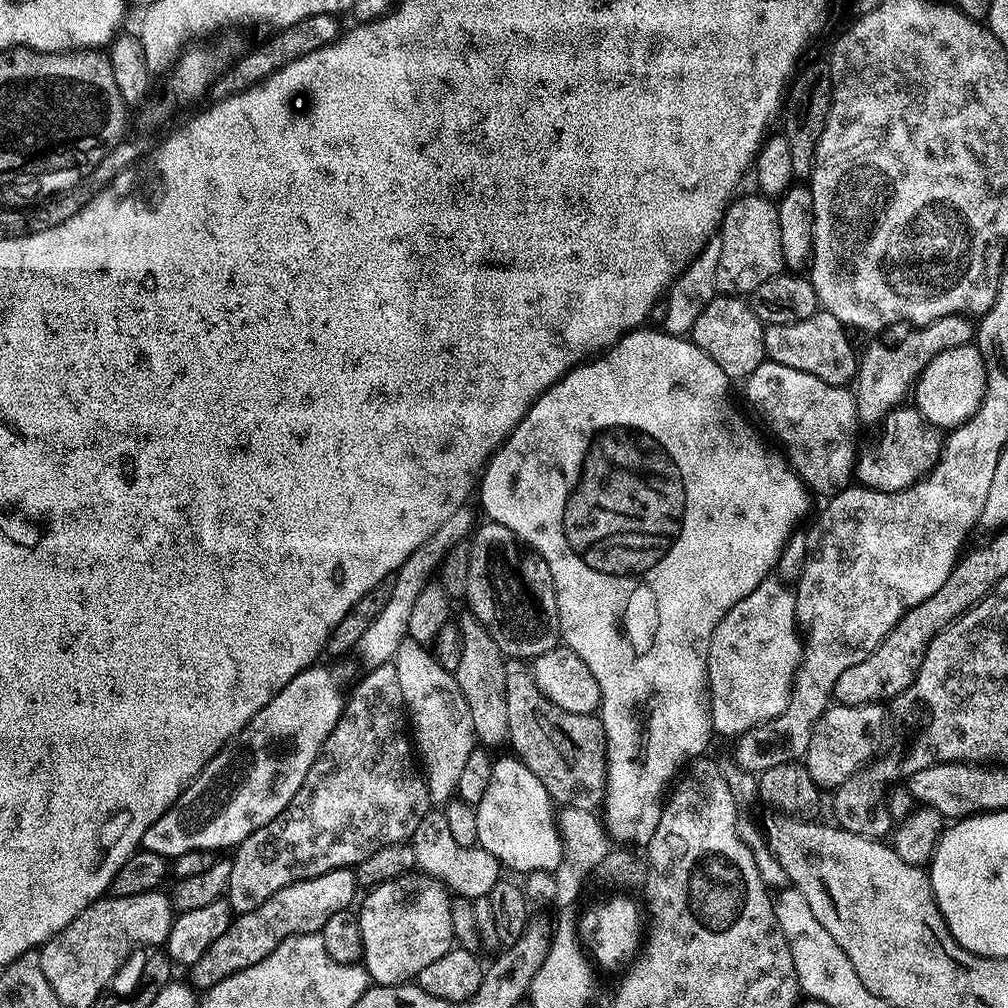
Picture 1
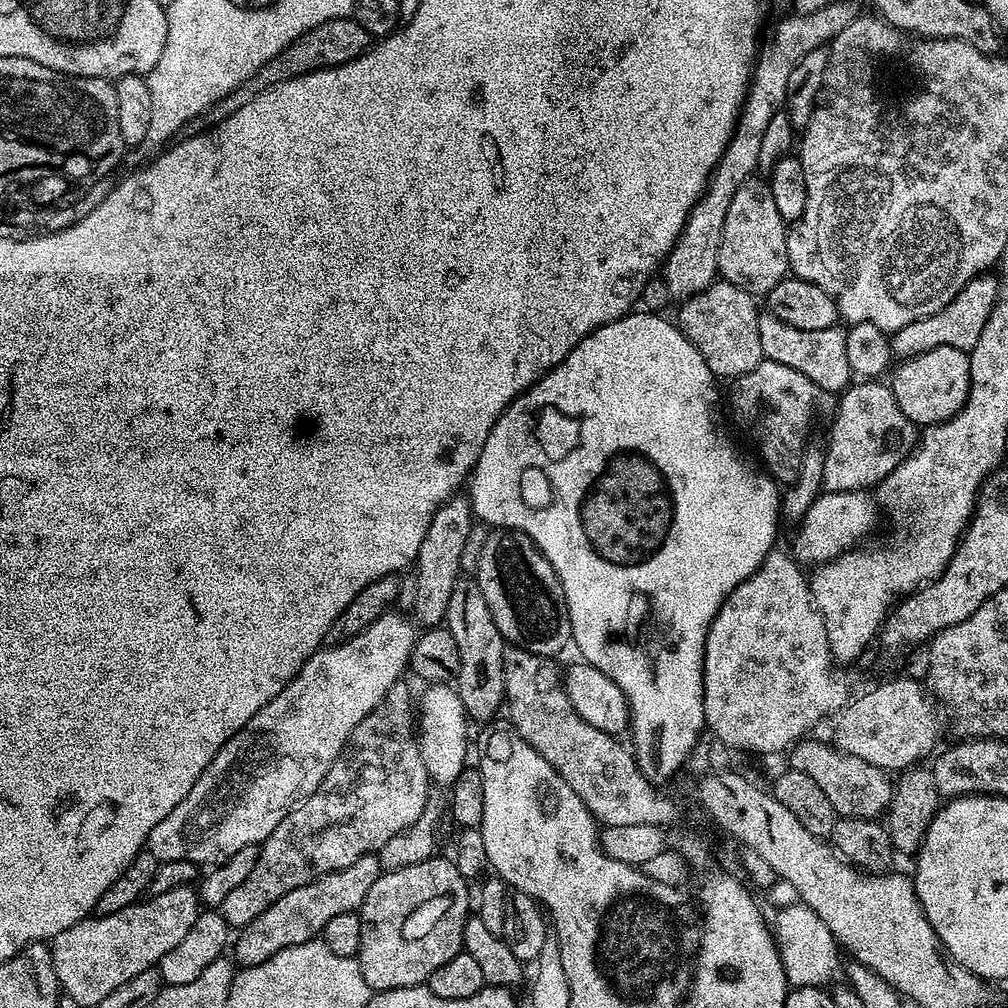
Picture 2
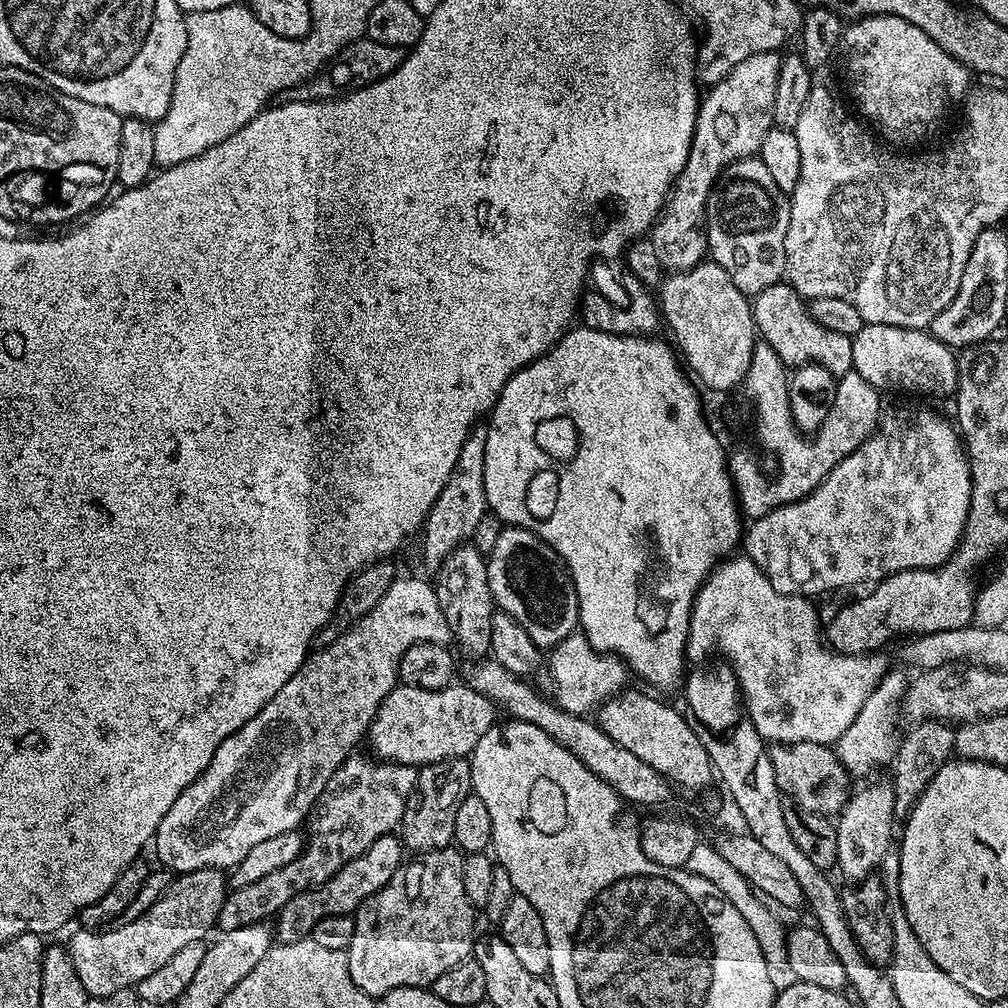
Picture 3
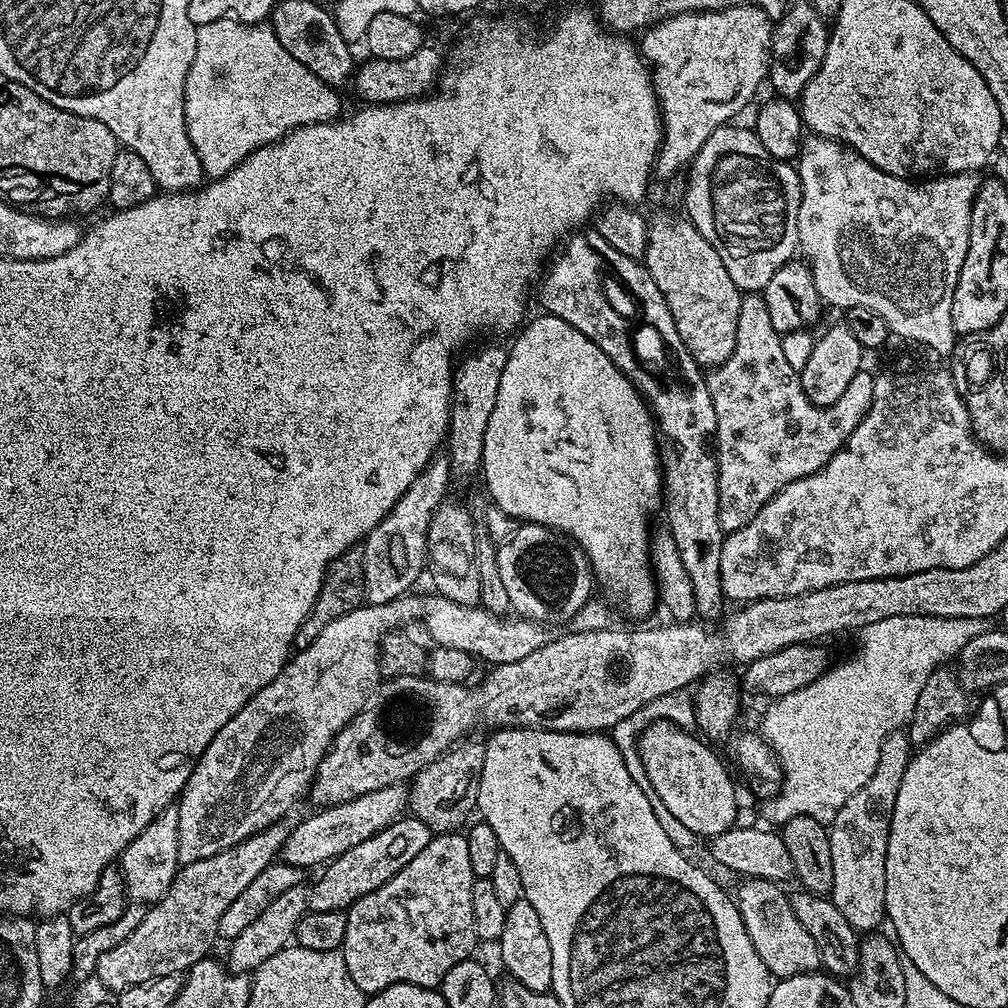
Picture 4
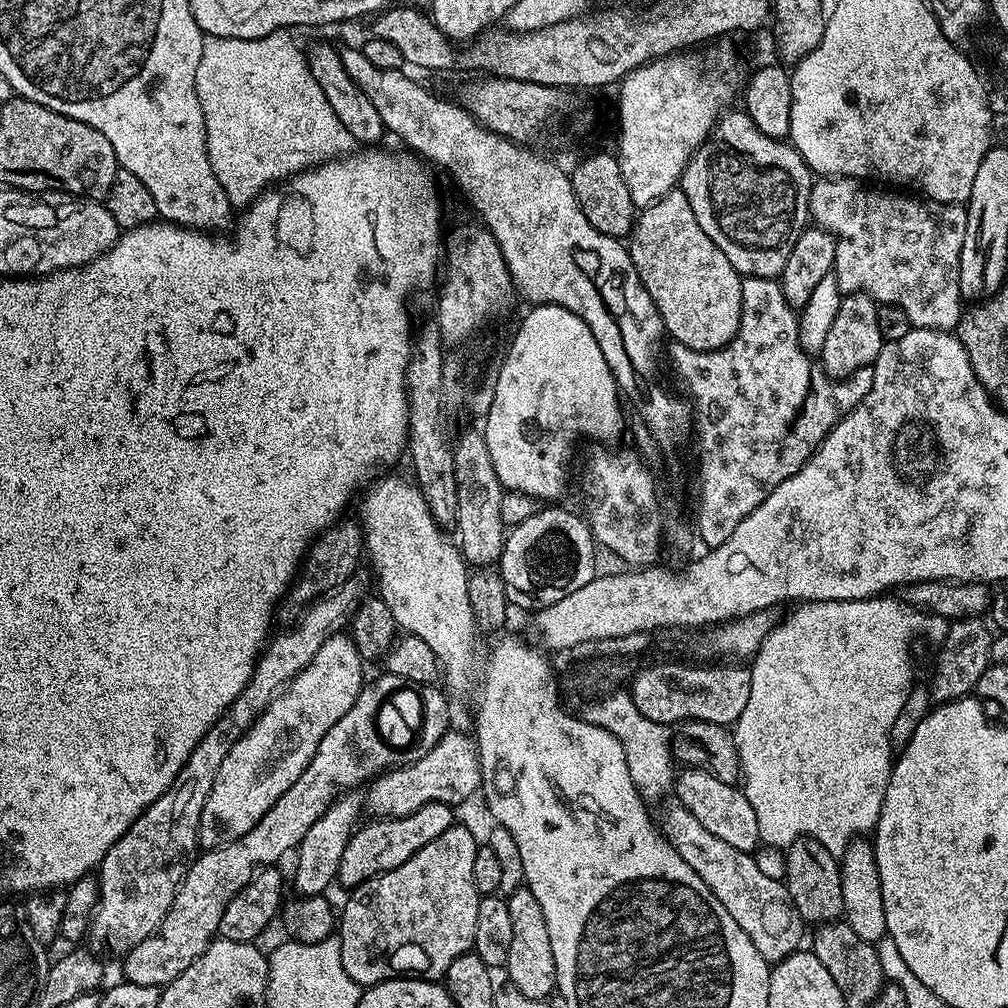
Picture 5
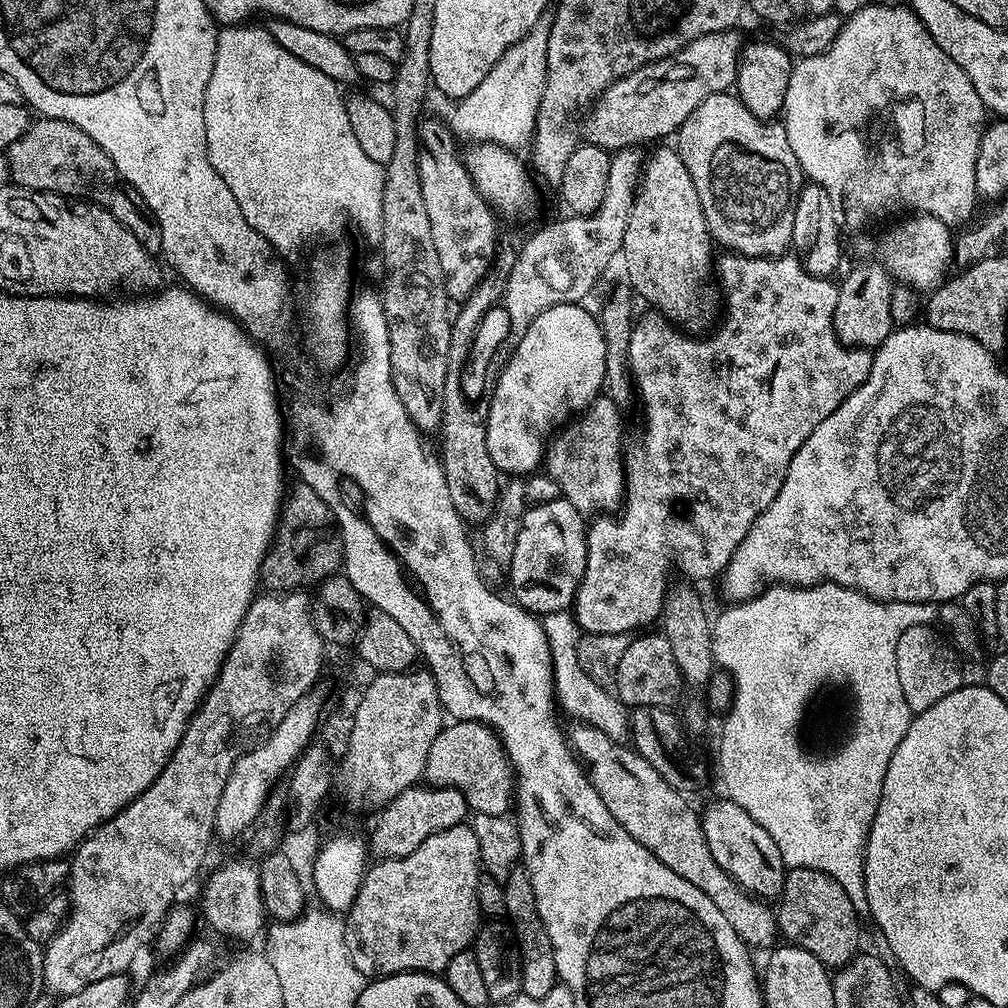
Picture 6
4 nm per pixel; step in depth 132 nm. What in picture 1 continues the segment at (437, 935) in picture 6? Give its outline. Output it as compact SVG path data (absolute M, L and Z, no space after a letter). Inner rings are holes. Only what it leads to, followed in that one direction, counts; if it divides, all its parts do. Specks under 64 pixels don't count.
M425 874L399 876L390 882L382 882L367 893L364 905L358 908L364 959L362 966L368 972L369 981L378 984L406 984L415 981L430 962L442 958L454 947L450 922L450 892L440 881Z

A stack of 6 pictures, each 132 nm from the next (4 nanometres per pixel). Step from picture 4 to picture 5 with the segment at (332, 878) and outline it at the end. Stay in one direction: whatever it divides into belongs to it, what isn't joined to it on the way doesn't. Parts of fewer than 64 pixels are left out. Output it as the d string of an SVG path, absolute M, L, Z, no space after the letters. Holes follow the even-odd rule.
M430 802L422 806L422 810L414 810L414 814L372 818L369 819L369 824L361 823L348 839L346 850L342 852L342 862L336 875L337 881L341 885L344 883L345 889L351 890L370 878L402 866L402 862L414 858L414 854L418 854L418 850L422 850L426 842L434 842L438 834L452 827L454 823L452 812L454 808L451 804Z

